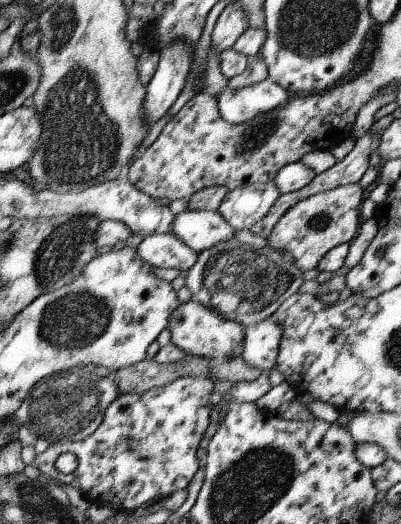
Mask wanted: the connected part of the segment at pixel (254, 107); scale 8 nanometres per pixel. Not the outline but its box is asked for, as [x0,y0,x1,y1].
[216,77,289,124]

